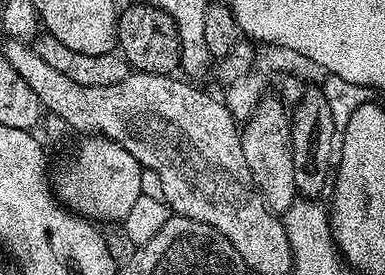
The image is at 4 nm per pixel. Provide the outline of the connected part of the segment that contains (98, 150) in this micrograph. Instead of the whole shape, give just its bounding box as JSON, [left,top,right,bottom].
[69,135,143,222]

